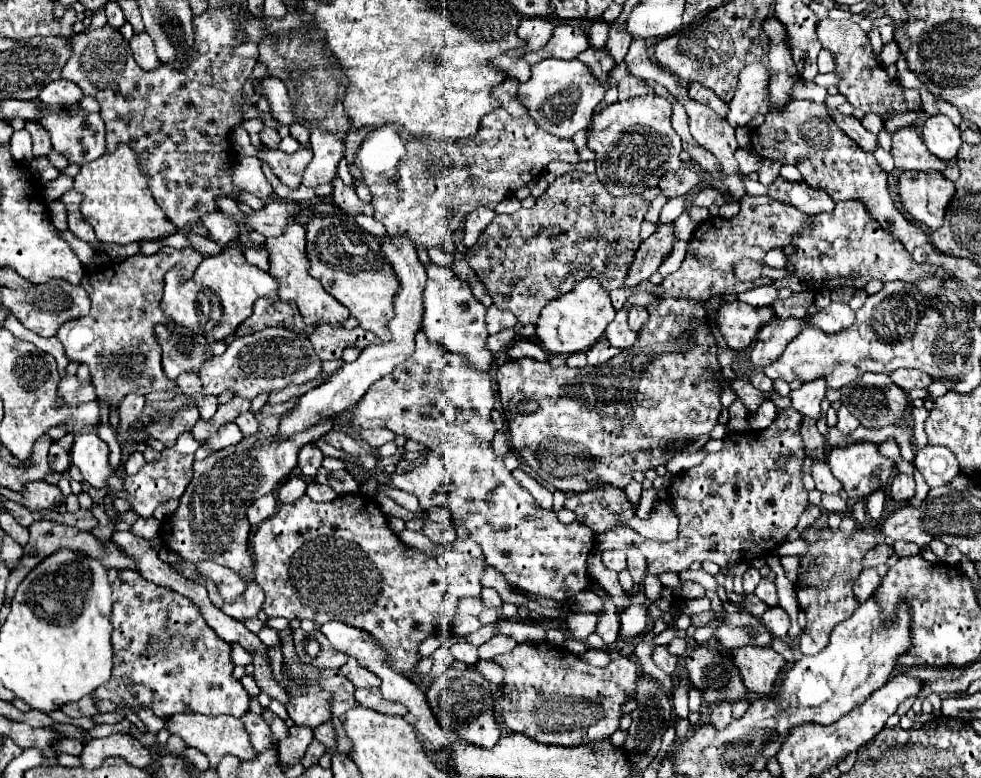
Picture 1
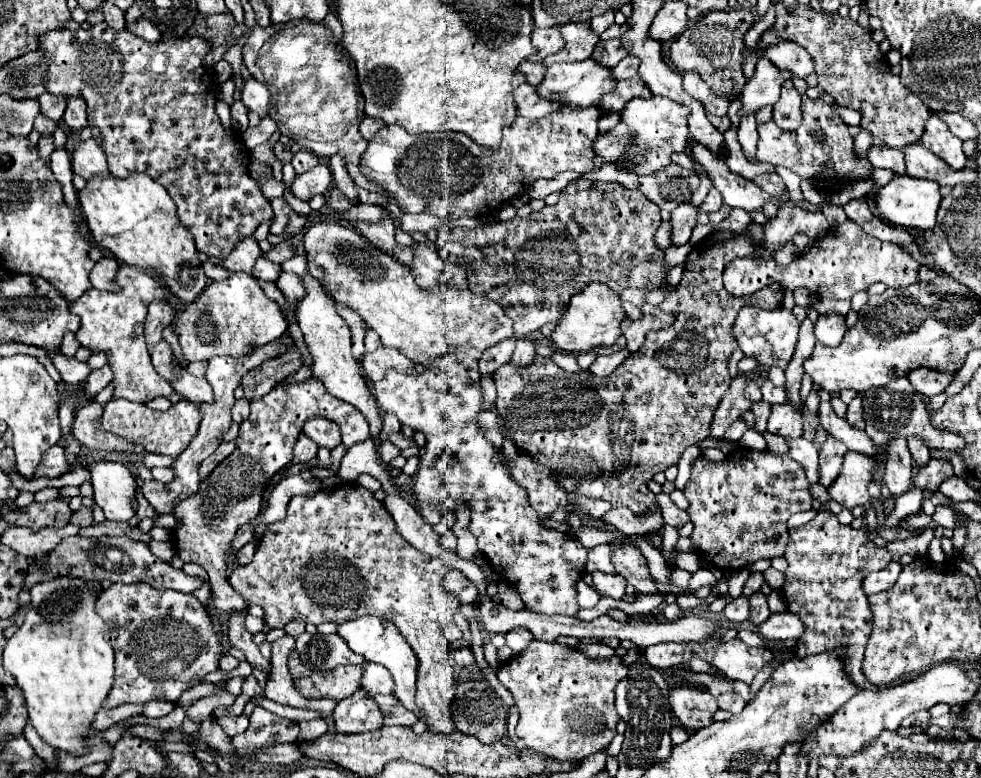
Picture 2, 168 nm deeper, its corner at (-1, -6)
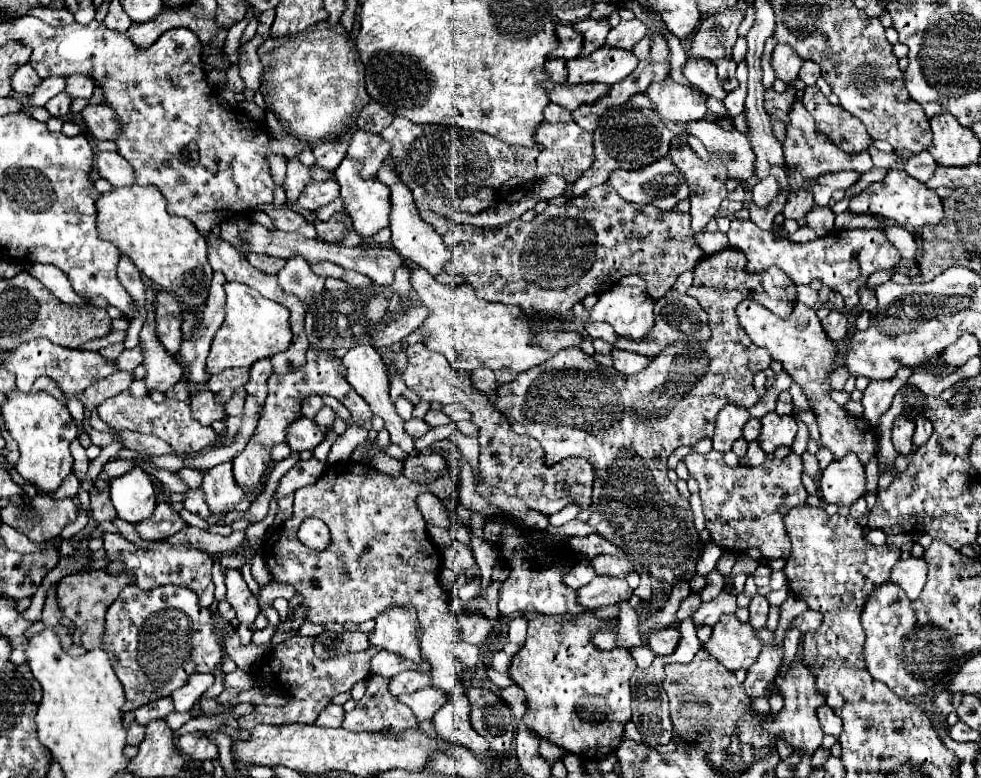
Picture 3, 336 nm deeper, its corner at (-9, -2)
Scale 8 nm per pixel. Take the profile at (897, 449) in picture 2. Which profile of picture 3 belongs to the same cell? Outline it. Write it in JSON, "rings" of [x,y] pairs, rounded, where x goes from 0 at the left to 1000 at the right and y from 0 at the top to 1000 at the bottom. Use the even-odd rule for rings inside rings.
{"rings":[[[927,535],[912,537],[912,542],[910,542],[910,573],[920,586],[927,586],[931,578],[931,568],[929,568],[931,553],[933,553],[933,542]]]}

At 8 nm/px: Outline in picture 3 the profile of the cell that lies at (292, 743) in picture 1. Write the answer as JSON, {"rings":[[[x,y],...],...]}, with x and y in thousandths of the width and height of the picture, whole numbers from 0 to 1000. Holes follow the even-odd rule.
{"rings":[[[335,905],[323,923],[323,933],[329,933],[329,936],[341,936],[341,933],[348,933],[350,928],[350,920],[352,920],[352,913],[350,907],[346,905]]]}

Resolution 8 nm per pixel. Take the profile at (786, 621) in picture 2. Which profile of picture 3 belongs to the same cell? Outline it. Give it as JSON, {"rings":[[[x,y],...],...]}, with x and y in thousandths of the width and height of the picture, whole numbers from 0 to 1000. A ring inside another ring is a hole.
{"rings":[[[823,784],[823,787],[819,787],[817,792],[812,792],[812,794],[808,797],[808,805],[810,805],[814,812],[821,815],[821,812],[829,812],[831,807],[835,807],[837,797],[839,797],[839,792],[835,792],[835,787]]]}

